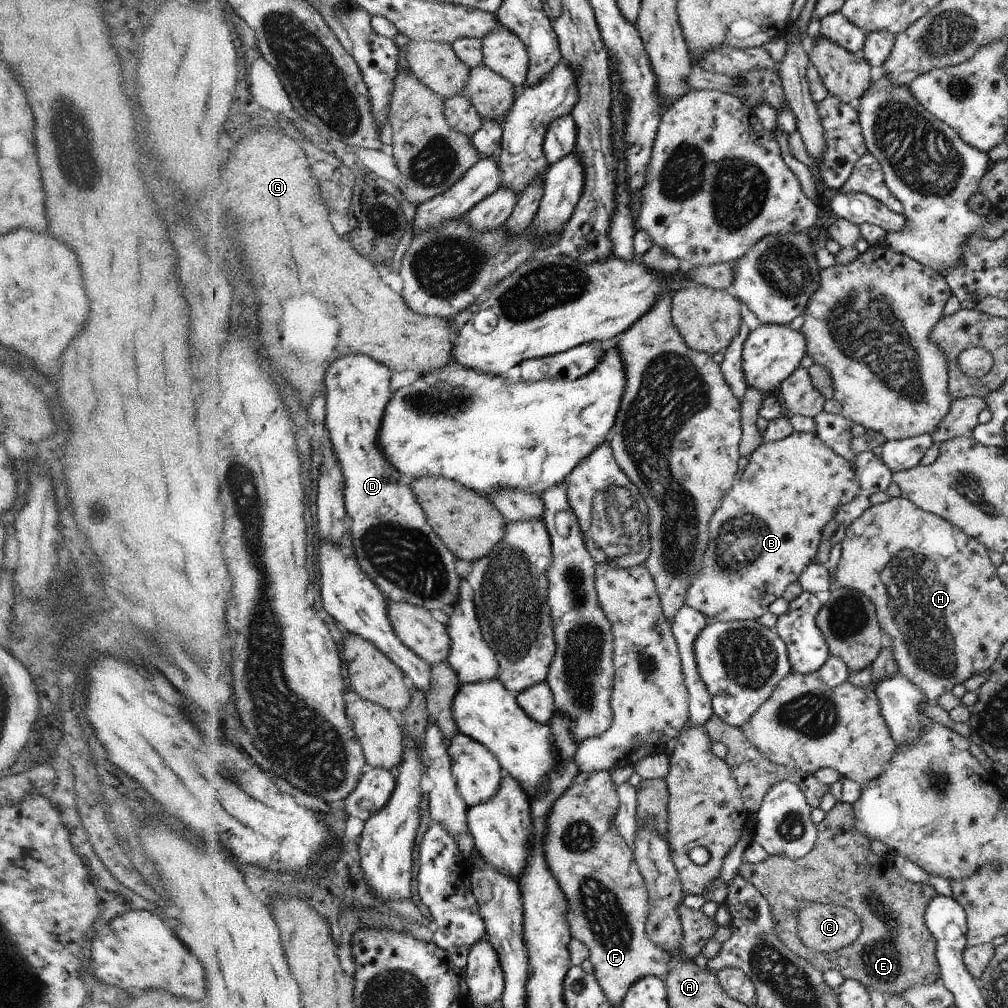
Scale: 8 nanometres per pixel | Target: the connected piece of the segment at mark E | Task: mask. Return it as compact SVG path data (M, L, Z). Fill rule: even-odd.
M838 801L826 813L826 818L817 824L818 840L812 852L798 859L769 856L758 864L743 862L738 872L748 882L756 882L756 886L766 886L774 890L776 902L772 904L772 914L776 914L776 923L779 924L779 938L795 951L797 955L807 959L816 967L827 973L828 970L838 970L845 979L854 979L863 983L868 990L879 991L884 996L902 994L914 986L926 986L940 980L940 966L936 956L938 943L935 935L928 930L926 923L927 906L936 896L938 891L929 883L916 884L904 879L894 870L894 866L883 864L884 856L878 856L870 850L869 841L862 834L855 823L855 808L848 803ZM800 902L818 902L818 904L836 904L849 908L861 920L860 936L852 946L841 951L822 954L806 948L798 934L797 915L800 912Z

